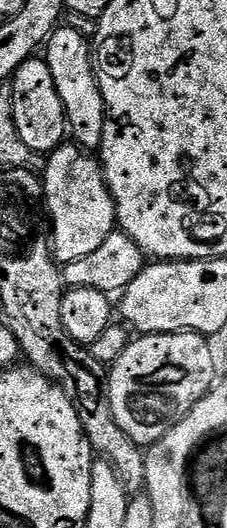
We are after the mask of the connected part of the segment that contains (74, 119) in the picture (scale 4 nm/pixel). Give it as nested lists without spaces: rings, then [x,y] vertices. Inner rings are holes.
[[[66,25],[56,27],[45,44],[45,58],[49,73],[53,73],[53,85],[57,85],[57,97],[61,97],[61,105],[67,114],[70,138],[87,153],[98,152],[107,120],[107,110],[91,64],[91,48],[88,36],[86,39],[81,32]]]

